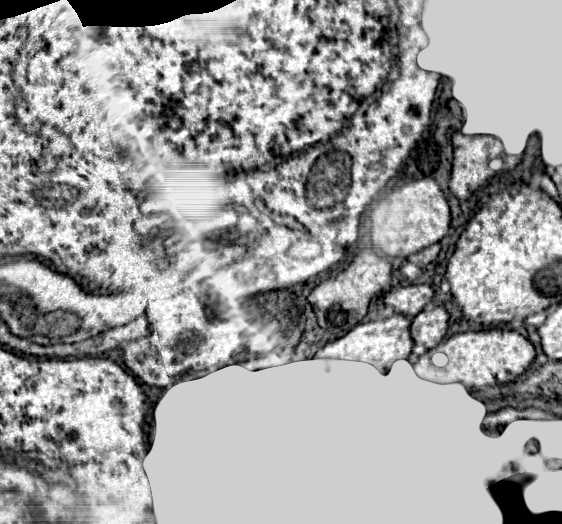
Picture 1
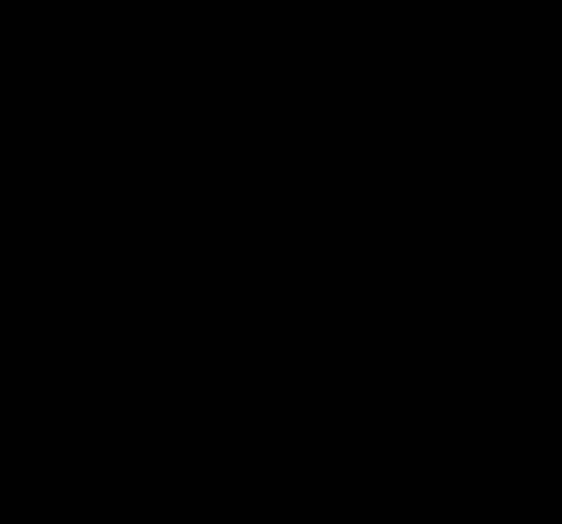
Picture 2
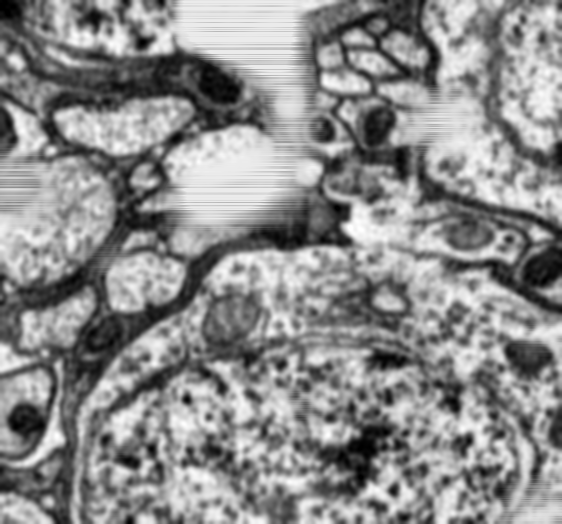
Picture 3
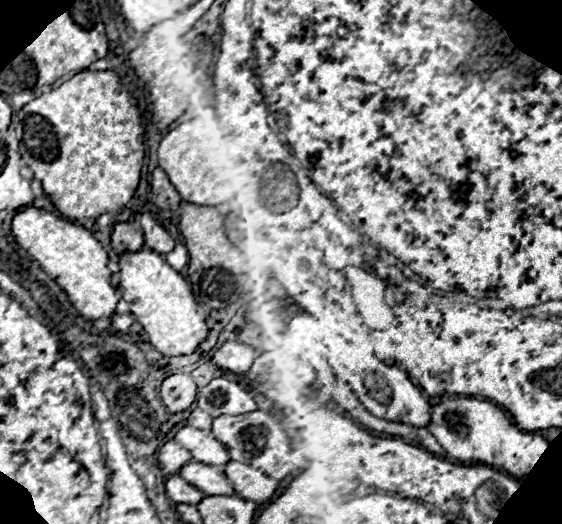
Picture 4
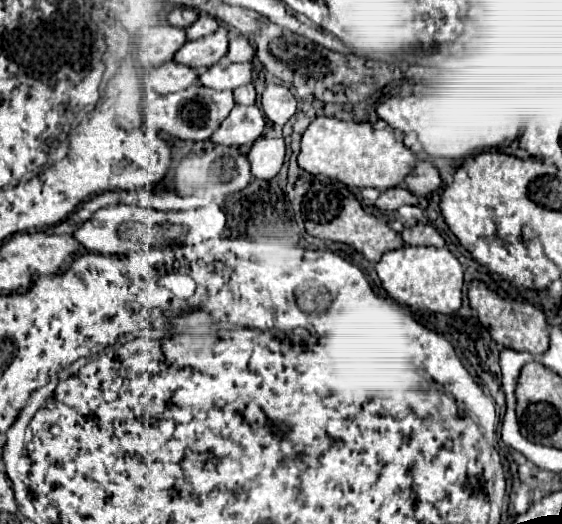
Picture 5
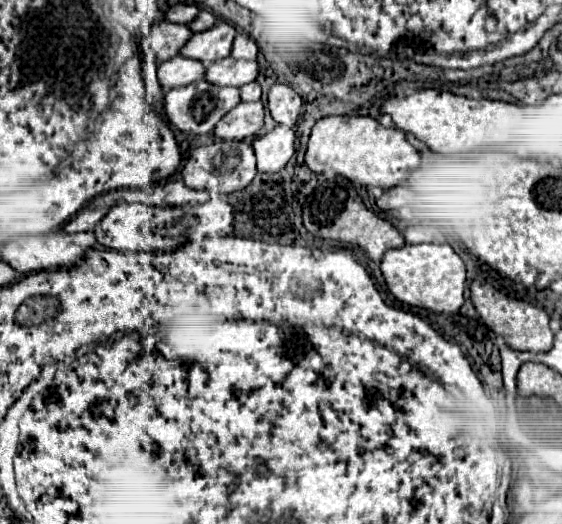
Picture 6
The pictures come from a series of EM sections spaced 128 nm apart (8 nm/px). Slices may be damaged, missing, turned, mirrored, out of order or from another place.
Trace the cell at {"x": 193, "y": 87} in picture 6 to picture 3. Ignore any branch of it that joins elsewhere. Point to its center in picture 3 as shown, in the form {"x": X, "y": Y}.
{"x": 375, "y": 128}

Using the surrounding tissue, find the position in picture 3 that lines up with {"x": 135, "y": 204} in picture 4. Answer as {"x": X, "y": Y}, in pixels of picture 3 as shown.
{"x": 125, "y": 209}

